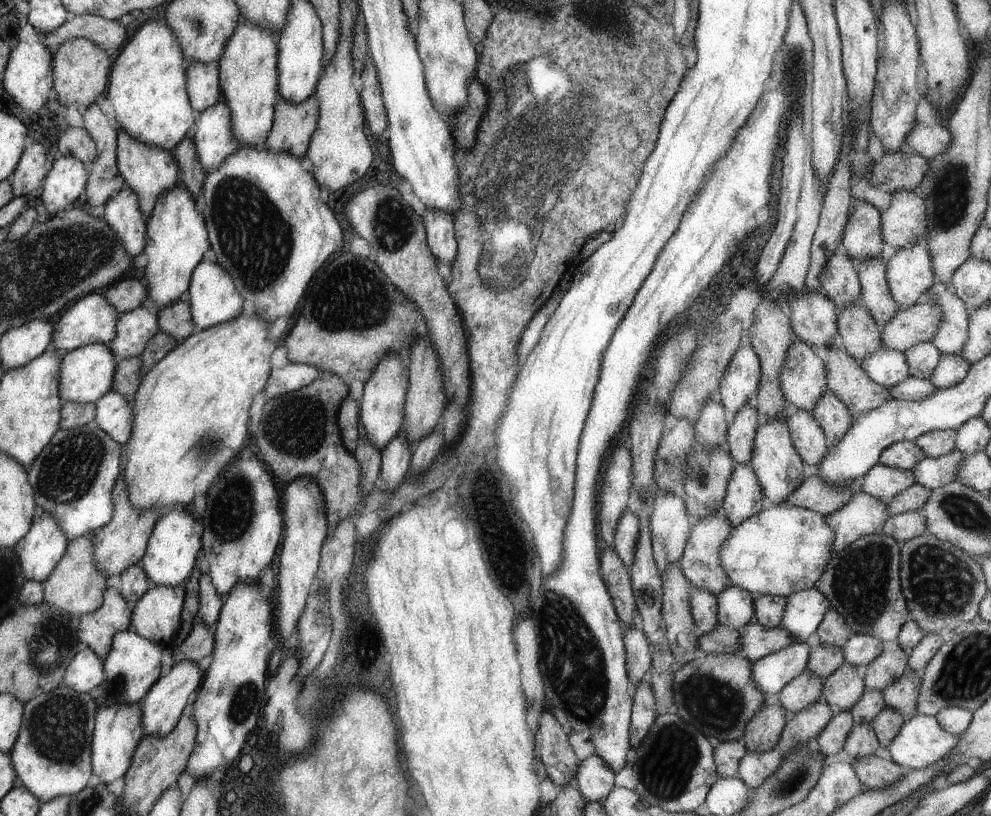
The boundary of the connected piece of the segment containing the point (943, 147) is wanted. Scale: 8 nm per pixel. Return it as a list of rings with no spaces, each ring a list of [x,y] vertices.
[[[916,122],[903,148],[918,153],[926,160],[933,161],[948,150],[951,142],[952,135],[948,128],[940,124],[922,126]]]

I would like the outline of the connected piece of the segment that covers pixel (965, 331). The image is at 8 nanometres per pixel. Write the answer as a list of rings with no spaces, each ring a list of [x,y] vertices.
[[[937,279],[929,292],[928,299],[938,303],[945,312],[945,318],[932,343],[943,355],[960,356],[965,340],[969,336],[971,310],[963,300],[956,296],[951,286],[945,285]]]

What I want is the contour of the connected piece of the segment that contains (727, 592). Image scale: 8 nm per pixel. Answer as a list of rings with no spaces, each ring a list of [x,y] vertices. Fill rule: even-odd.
[[[730,585],[718,596],[719,624],[741,633],[755,618],[754,594],[738,585]]]

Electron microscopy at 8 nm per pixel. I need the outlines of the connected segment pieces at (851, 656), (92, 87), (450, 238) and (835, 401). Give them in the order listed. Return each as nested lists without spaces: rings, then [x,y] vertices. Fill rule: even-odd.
[[[851,632],[849,641],[842,648],[846,662],[852,666],[868,666],[883,652],[885,644],[876,637]]]
[[[72,39],[63,42],[55,54],[55,87],[57,101],[65,107],[76,105],[90,107],[98,94],[110,86],[110,58],[103,48],[88,39]]]
[[[426,207],[421,215],[426,225],[427,243],[435,253],[436,260],[451,265],[457,255],[457,240],[453,214],[443,210]]]
[[[829,390],[818,401],[812,414],[825,432],[830,447],[835,447],[851,430],[854,418],[847,405]]]

